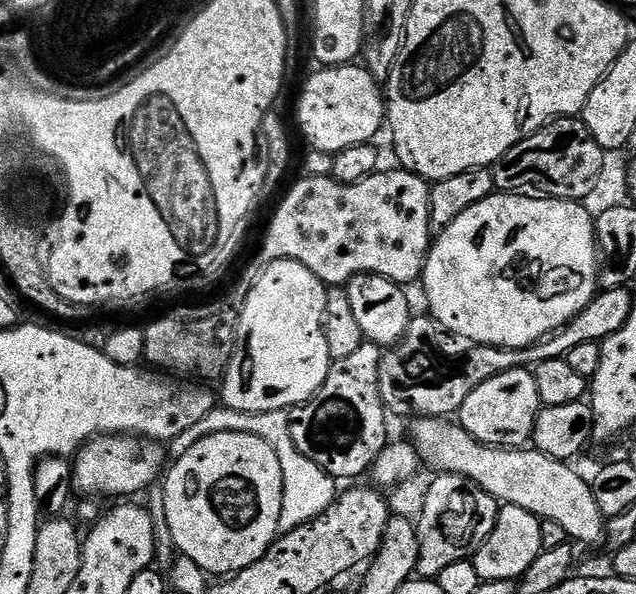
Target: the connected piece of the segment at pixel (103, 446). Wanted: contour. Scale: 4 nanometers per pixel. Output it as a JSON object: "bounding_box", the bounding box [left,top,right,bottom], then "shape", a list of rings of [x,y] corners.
{"bounding_box":[72,435,168,499],"shape":[[[99,435],[77,450],[75,457],[78,458],[72,461],[73,488],[82,495],[107,493],[118,497],[114,499],[126,499],[129,493],[148,488],[158,476],[158,480],[163,476],[168,461],[167,450],[159,442],[143,440],[137,435]]]}

